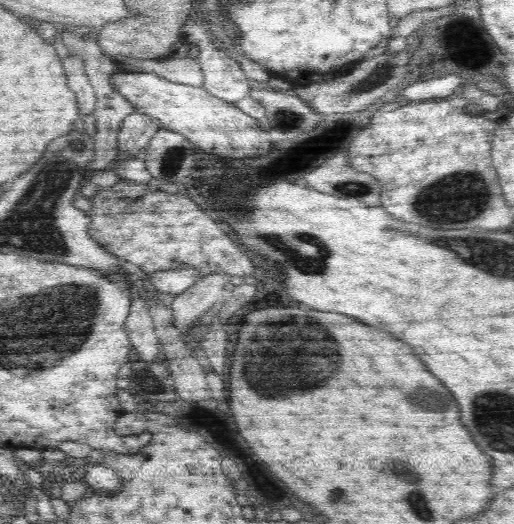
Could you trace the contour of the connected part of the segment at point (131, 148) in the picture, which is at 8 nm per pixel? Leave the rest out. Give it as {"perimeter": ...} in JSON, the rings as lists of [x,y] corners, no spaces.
{"perimeter":[[[135,110],[124,118],[117,134],[117,158],[138,158],[140,150],[146,148],[155,132],[160,129],[160,123],[155,118],[146,116],[142,111]]]}

